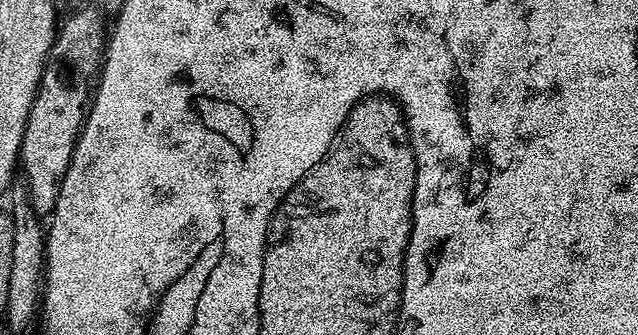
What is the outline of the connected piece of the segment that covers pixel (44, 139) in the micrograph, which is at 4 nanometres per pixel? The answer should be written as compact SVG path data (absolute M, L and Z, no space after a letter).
M42 74L42 82L39 84L33 106L30 108L29 118L26 120L25 134L22 136L20 148L20 169L24 172L24 183L27 185L28 200L36 215L50 215L55 208L59 197L59 186L63 177L67 175L68 166L71 165L72 152L78 140L79 130L85 119L89 93L83 88L83 80L59 80L59 76L47 76Z

